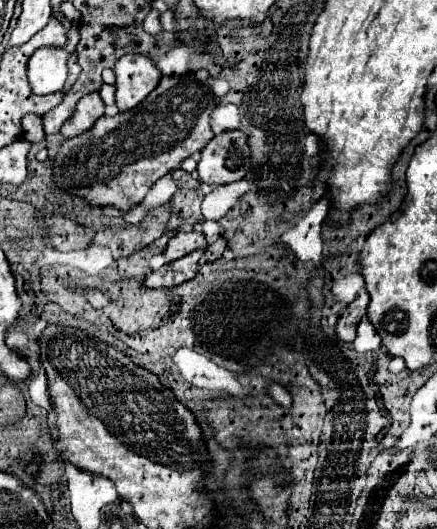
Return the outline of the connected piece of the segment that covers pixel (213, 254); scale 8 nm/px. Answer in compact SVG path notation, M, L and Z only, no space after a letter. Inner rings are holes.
M220 237L213 244L208 245L204 257L208 262L213 262L222 257L223 252L227 248L227 241L225 238Z

